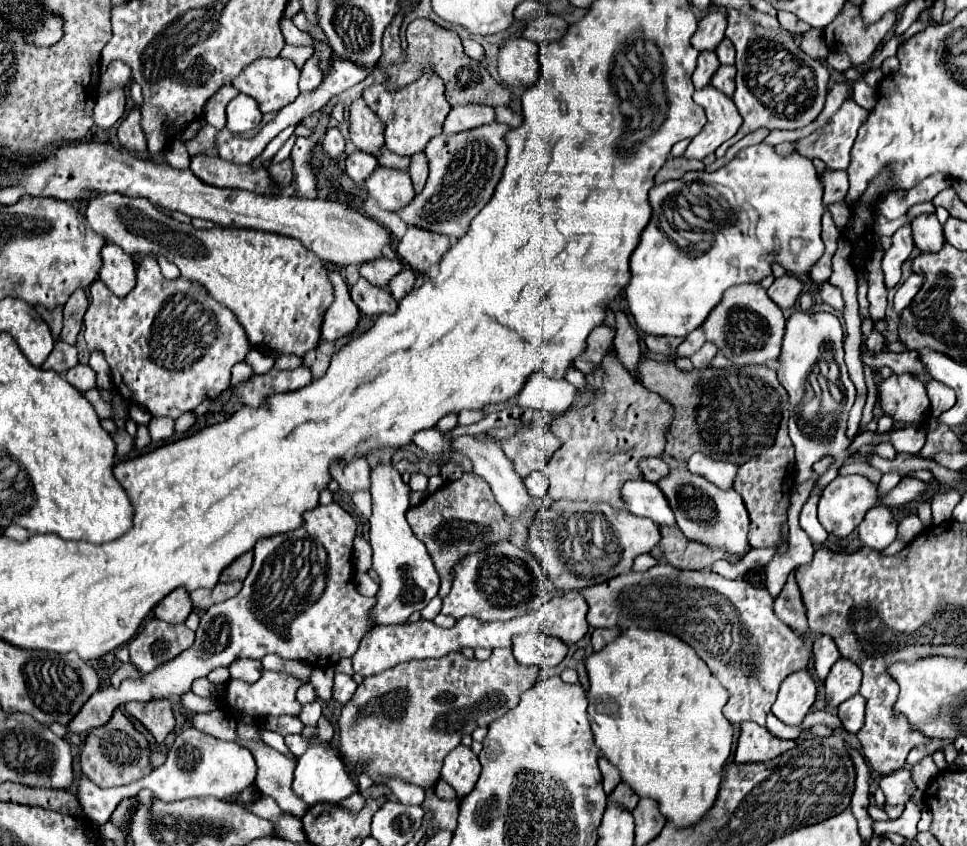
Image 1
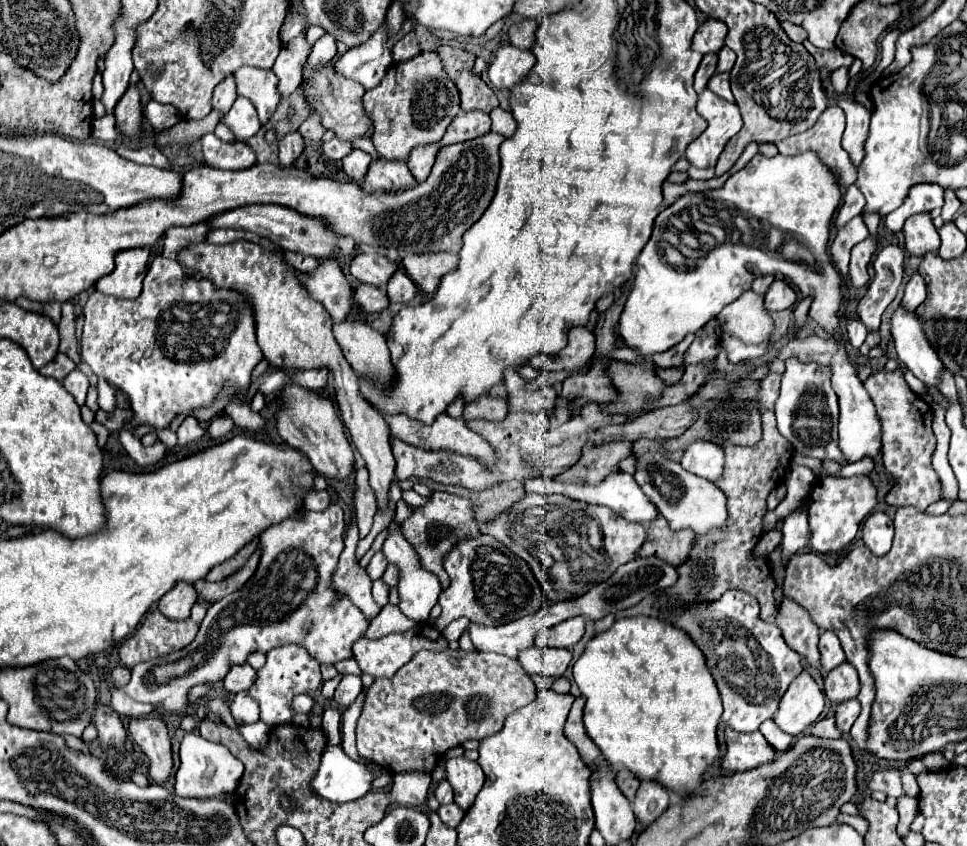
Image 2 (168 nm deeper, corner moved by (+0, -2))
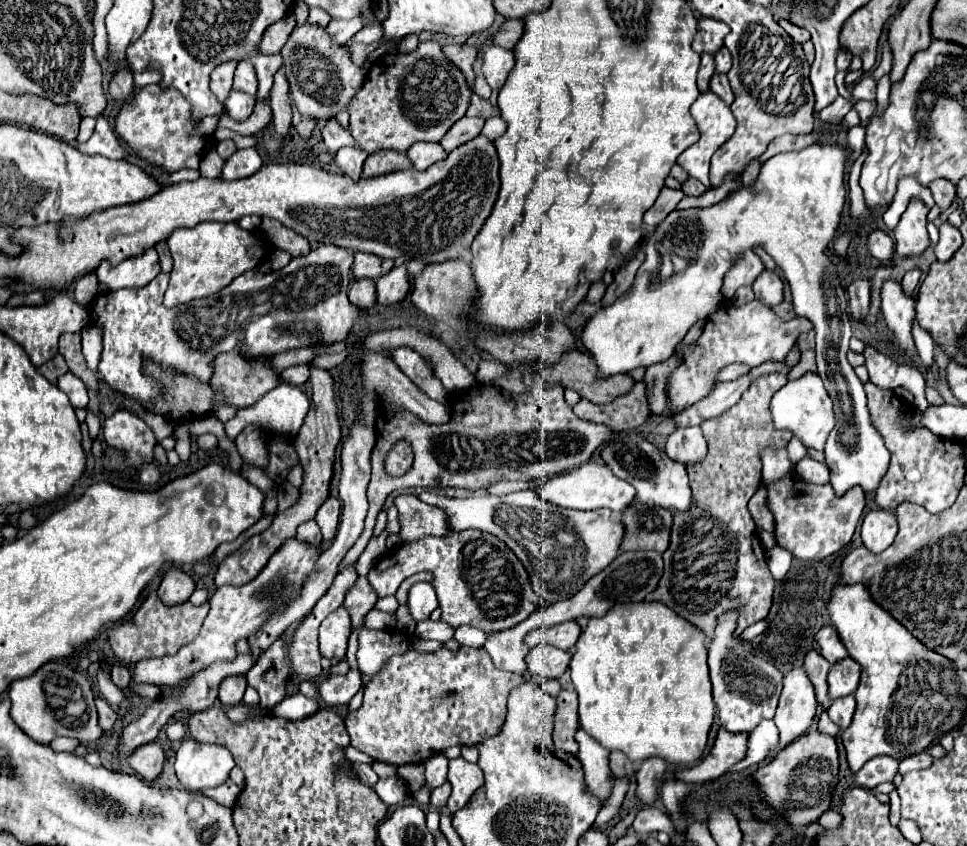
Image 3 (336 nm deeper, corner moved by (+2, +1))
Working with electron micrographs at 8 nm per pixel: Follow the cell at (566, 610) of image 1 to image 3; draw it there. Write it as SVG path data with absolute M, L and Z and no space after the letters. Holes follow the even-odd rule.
M564 622L564 624L558 624L558 626L550 626L550 628L536 628L532 632L526 634L524 638L524 644L528 648L534 648L536 644L544 642L544 644L552 644L560 650L570 650L576 640L580 636L580 626L578 622Z

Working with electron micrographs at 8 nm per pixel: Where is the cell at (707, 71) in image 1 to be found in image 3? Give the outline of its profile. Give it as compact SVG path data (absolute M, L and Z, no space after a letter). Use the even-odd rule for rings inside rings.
M702 54L702 62L700 62L700 70L698 70L698 90L706 92L710 78L714 74L714 58L710 54Z

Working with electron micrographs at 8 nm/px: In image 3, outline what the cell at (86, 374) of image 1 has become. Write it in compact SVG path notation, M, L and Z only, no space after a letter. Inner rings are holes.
M66 372L60 380L58 380L58 388L70 398L74 408L86 408L88 404L88 392L86 386L80 378L76 378L72 372Z

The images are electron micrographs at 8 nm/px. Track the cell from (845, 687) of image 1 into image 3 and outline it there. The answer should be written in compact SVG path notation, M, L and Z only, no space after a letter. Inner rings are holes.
M844 658L830 668L828 674L828 694L832 700L854 694L860 682L860 666L852 658Z

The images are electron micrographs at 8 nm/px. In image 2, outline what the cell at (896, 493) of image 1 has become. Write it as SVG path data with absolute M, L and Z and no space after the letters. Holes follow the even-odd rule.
M854 475L854 477L824 477L818 483L814 483L810 497L806 499L808 507L808 519L812 529L812 549L816 553L828 553L828 551L840 551L844 549L858 533L860 523L864 517L870 515L870 511L876 507L876 487L866 475Z

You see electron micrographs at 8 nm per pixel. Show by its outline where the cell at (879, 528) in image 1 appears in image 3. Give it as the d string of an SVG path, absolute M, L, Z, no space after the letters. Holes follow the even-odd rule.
M870 510L862 520L862 544L872 552L886 550L898 532L896 514L892 510Z

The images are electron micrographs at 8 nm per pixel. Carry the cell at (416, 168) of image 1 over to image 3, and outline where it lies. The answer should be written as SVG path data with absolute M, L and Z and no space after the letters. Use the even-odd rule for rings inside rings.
M416 142L408 150L408 158L412 160L416 170L426 170L428 166L432 166L434 162L444 160L446 156L448 156L446 150L438 142Z

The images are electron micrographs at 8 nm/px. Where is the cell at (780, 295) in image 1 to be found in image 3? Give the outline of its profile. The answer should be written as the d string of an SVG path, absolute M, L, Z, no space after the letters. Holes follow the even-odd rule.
M764 270L752 284L752 290L756 294L756 298L768 306L776 306L784 300L782 296L782 280L778 278L776 272L770 272L770 270Z

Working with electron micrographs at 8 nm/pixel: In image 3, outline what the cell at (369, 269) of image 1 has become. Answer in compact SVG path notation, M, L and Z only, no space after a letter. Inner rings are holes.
M358 252L356 258L354 258L354 264L352 264L352 274L354 278L380 278L384 276L386 272L390 272L394 268L394 262L392 260L384 260L384 258L378 258L378 256L372 256L372 254L362 254Z

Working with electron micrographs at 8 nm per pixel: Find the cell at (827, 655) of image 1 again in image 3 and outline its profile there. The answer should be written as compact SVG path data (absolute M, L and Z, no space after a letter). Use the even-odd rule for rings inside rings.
M824 626L824 628L816 634L814 646L816 646L816 650L818 650L830 664L836 664L838 660L842 660L842 658L848 656L844 644L840 642L840 638L838 638L838 634L836 634L836 630L834 630L832 626Z

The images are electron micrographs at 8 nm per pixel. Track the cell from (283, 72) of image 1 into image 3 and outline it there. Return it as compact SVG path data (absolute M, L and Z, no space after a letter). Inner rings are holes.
M242 60L234 74L234 90L242 90L250 96L256 96L256 88L258 88L256 72L248 60Z

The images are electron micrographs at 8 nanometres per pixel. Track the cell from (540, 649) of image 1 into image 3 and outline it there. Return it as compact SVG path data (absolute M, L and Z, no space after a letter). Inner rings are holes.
M538 644L526 656L528 670L540 678L560 678L570 664L572 652L564 652L546 644Z

